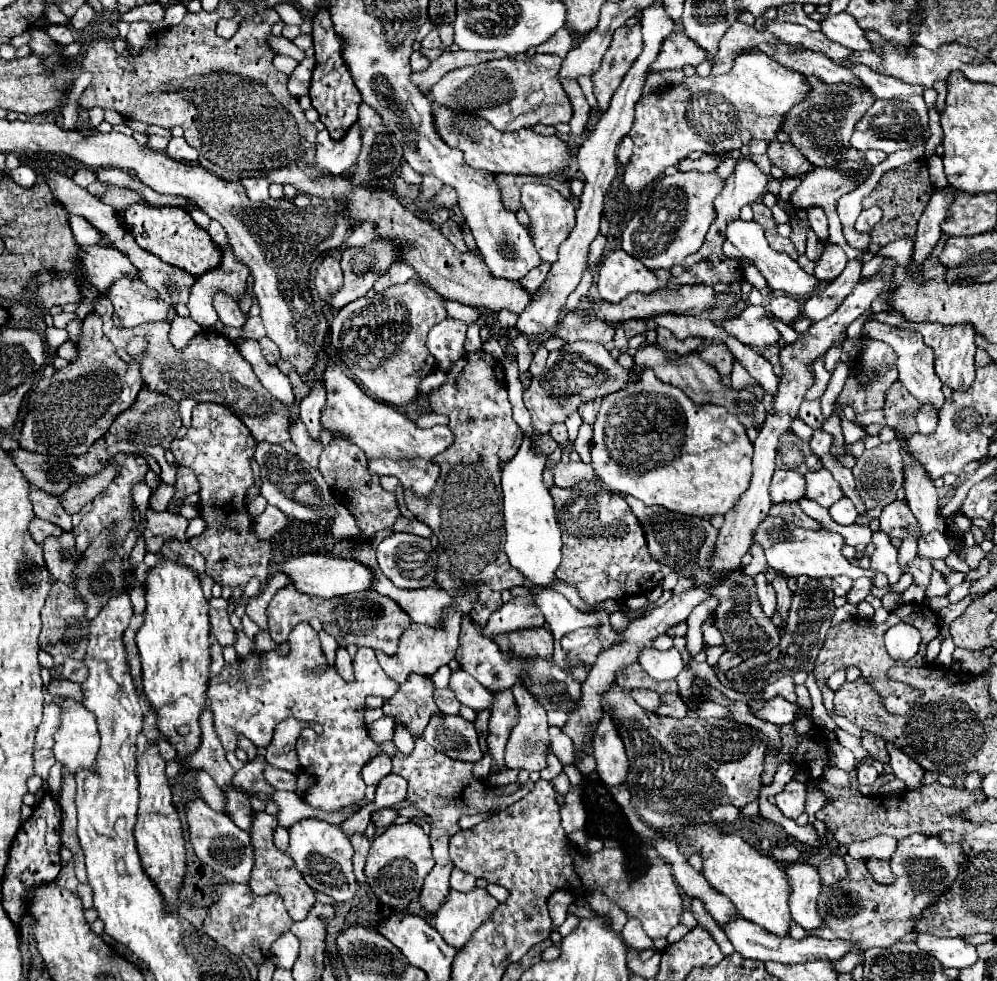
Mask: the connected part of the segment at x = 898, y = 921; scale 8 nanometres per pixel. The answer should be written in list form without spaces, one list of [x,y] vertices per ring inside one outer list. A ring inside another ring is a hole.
[[[924,834],[902,838],[898,840],[898,848],[890,858],[896,882],[882,886],[874,882],[864,860],[854,860],[846,854],[846,878],[842,878],[838,886],[822,886],[822,894],[818,898],[818,914],[822,914],[822,926],[814,930],[814,936],[854,942],[858,946],[858,954],[870,948],[886,948],[896,944],[902,936],[912,932],[914,916],[936,904],[938,896],[950,888],[958,876],[962,858],[964,856],[960,844],[946,844],[934,836]]]

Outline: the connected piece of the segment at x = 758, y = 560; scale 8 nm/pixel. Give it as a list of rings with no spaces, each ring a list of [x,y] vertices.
[[[750,546],[750,552],[752,552],[752,562],[748,566],[742,566],[742,574],[746,576],[756,576],[760,572],[768,572],[766,568],[766,558],[762,554],[762,548],[760,546]]]

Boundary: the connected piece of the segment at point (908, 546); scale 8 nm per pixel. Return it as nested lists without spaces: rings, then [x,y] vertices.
[[[908,536],[902,540],[902,546],[898,550],[898,558],[902,558],[902,570],[906,570],[906,566],[910,564],[910,560],[916,558],[916,538]]]

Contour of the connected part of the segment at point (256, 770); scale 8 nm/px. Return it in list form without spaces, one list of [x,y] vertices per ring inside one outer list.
[[[256,756],[252,762],[246,762],[242,770],[234,774],[234,784],[246,792],[264,792],[264,794],[274,794],[276,790],[266,782],[262,770],[266,766],[264,756]]]

